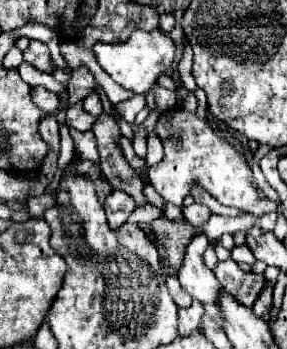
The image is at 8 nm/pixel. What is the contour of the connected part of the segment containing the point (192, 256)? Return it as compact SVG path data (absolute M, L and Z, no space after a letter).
M198 234L186 248L186 256L184 256L184 264L180 268L180 284L182 288L192 296L198 298L200 302L204 302L204 310L208 316L212 316L220 326L220 310L216 306L216 294L220 290L220 284L214 276L214 272L210 268L206 268L204 264L204 250L208 248L208 238L204 234Z

